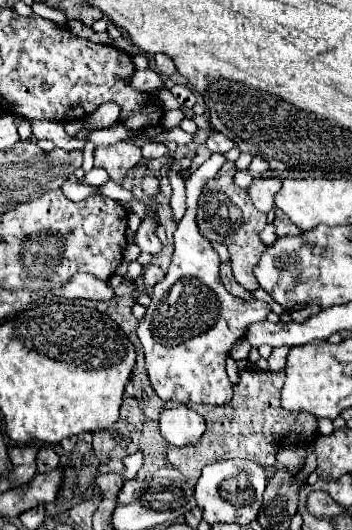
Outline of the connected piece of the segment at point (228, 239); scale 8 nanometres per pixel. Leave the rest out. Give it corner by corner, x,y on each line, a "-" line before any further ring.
227,160
219,174
215,178
211,178
205,186
203,186
203,196
199,196
199,208
197,208
197,226
199,232
211,240
211,242
219,242
225,244
229,254
231,254
231,268
233,268
233,276
235,280
245,286
249,292
253,292
259,284
257,278
253,274
253,266
259,262
259,256
265,250
265,244
261,244
259,240
259,232
265,228
265,220
267,214
259,212
253,202
247,198
247,192
239,186
235,186
233,176
235,176
235,164
231,160

